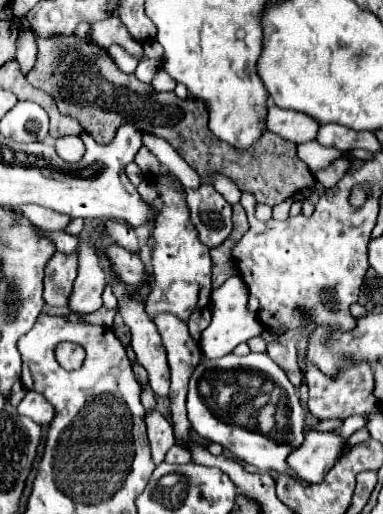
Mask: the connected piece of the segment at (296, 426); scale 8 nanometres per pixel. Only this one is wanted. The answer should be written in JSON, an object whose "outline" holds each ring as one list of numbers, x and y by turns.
{"outline":[[265,352,247,356,227,354,225,358,217,360,203,358,189,378,187,416,191,428,201,438,221,444,223,448,231,450,241,462,259,468,260,473,269,473,275,481,279,474,295,476,295,472,287,464,287,456,305,440,305,408,301,406,299,390,293,388,287,374]]}

